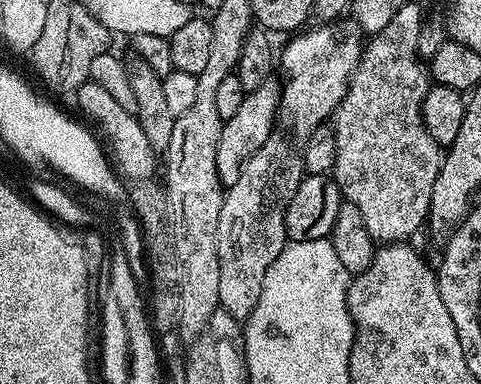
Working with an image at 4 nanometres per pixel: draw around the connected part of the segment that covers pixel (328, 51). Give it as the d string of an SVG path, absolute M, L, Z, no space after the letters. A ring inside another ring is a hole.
M338 20L314 27L314 30L294 33L285 51L282 54L280 51L279 70L281 66L285 82L283 78L281 102L277 106L273 131L263 148L245 162L243 172L239 172L239 180L224 191L225 199L217 225L219 306L238 320L248 318L255 308L267 268L271 268L279 252L283 252L287 245L287 204L291 204L295 188L299 188L307 173L303 147L309 137L337 111L361 62L363 34L352 21Z

